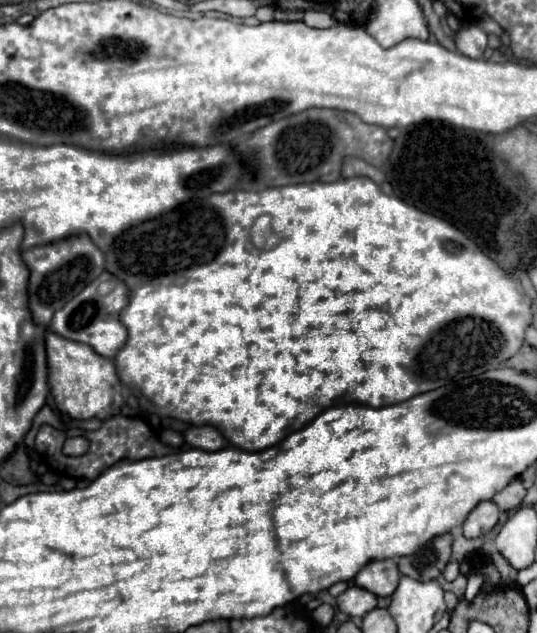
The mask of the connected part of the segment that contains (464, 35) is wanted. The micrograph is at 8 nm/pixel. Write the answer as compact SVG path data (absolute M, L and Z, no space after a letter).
M471 24L469 28L459 30L455 44L461 54L469 58L481 58L487 48L487 34L477 24Z

